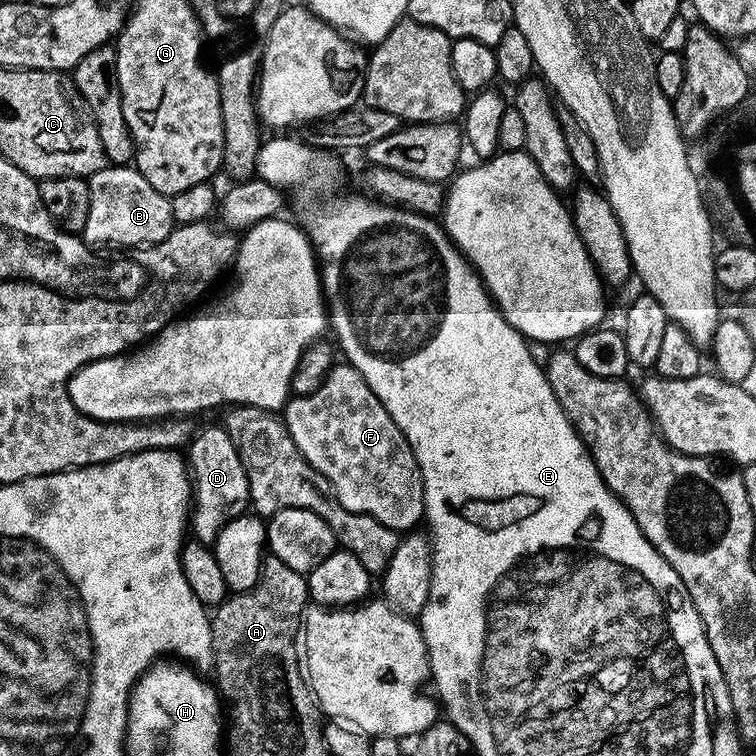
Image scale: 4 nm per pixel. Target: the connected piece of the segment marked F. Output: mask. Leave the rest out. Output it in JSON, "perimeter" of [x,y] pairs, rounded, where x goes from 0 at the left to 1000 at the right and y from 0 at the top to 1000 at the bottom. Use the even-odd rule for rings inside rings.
{"perimeter":[[[450,479],[443,483],[430,499],[429,504],[421,516],[415,517],[409,524],[393,524],[382,528],[378,538],[374,541],[373,552],[374,565],[378,567],[381,578],[386,581],[389,590],[394,593],[398,602],[402,603],[405,612],[411,616],[414,626],[419,631],[430,630],[434,634],[433,644],[437,647],[438,655],[442,657],[446,667],[451,667],[460,677],[467,677],[475,683],[488,683],[500,690],[505,690],[505,696],[511,696],[516,701],[530,706],[544,705],[546,701],[562,692],[561,681],[561,634],[556,626],[556,618],[550,615],[550,604],[545,601],[545,594],[540,591],[534,575],[529,573],[529,566],[516,553],[516,548],[511,542],[511,537],[497,525],[495,516],[489,516],[489,511],[479,495],[474,495],[474,489],[468,489],[464,481]]]}

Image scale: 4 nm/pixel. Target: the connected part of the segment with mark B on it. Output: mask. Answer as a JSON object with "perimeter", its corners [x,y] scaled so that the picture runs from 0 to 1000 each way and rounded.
{"perimeter":[[[179,220],[134,221],[122,229],[116,245],[119,246],[119,286],[114,288],[108,316],[118,325],[149,323],[153,331],[189,331],[202,323],[220,320],[220,315],[225,315],[225,310],[235,300],[226,263],[204,251],[204,246],[193,241],[193,235]]]}

